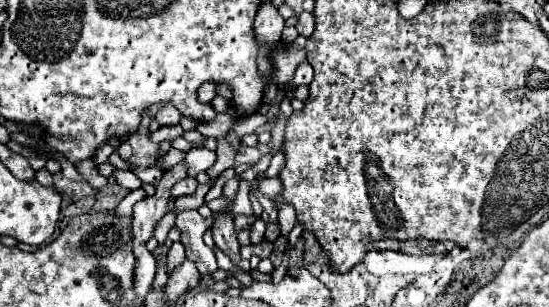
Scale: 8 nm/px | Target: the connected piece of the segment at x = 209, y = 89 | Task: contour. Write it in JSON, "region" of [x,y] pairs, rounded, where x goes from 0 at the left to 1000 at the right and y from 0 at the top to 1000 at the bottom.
{"region":[[[375,267],[361,287],[361,326],[364,332],[383,332],[390,313],[393,313],[393,267]]]}

